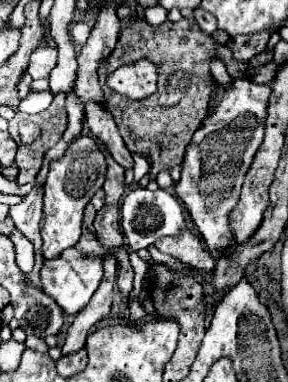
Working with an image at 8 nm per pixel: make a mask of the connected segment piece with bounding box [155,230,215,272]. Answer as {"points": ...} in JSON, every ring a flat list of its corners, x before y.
{"points":[[181,230,179,236,159,238,159,242,155,242,155,246,161,252,171,254,173,258,181,260,185,266,191,266,197,270,207,270,207,272,211,272,215,266,213,256,203,248,201,240,195,234,191,234,189,230]]}

